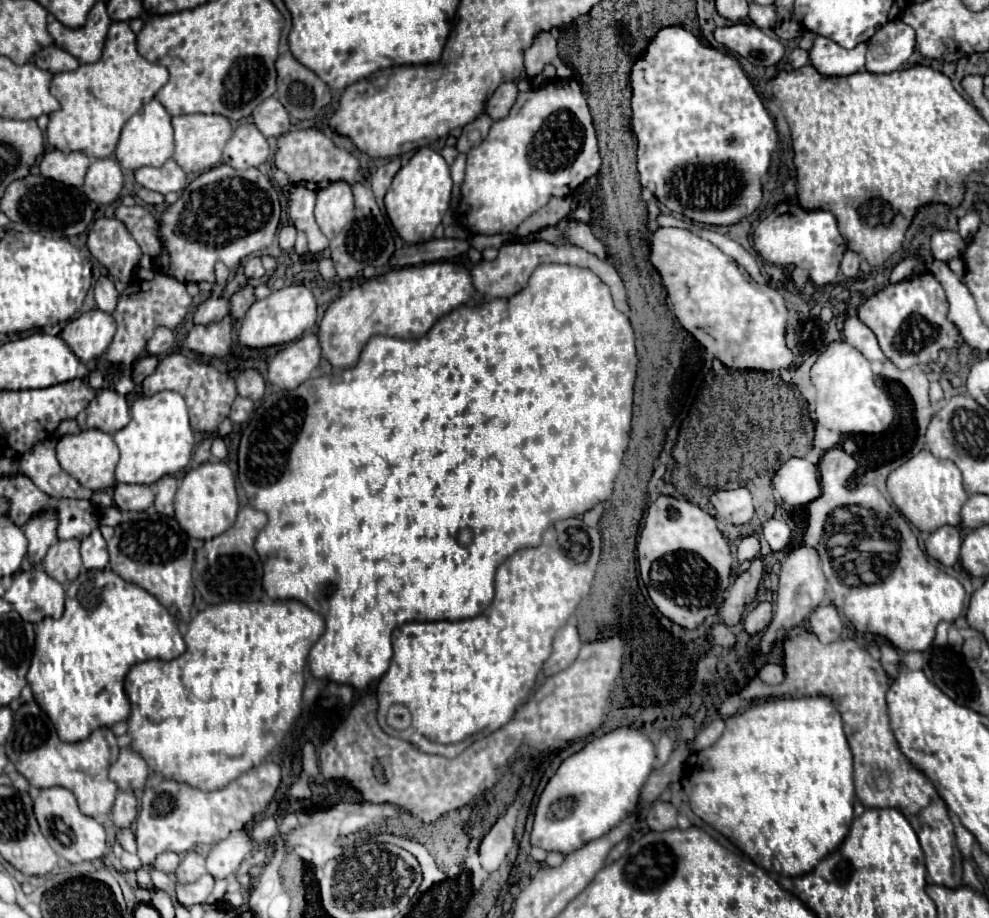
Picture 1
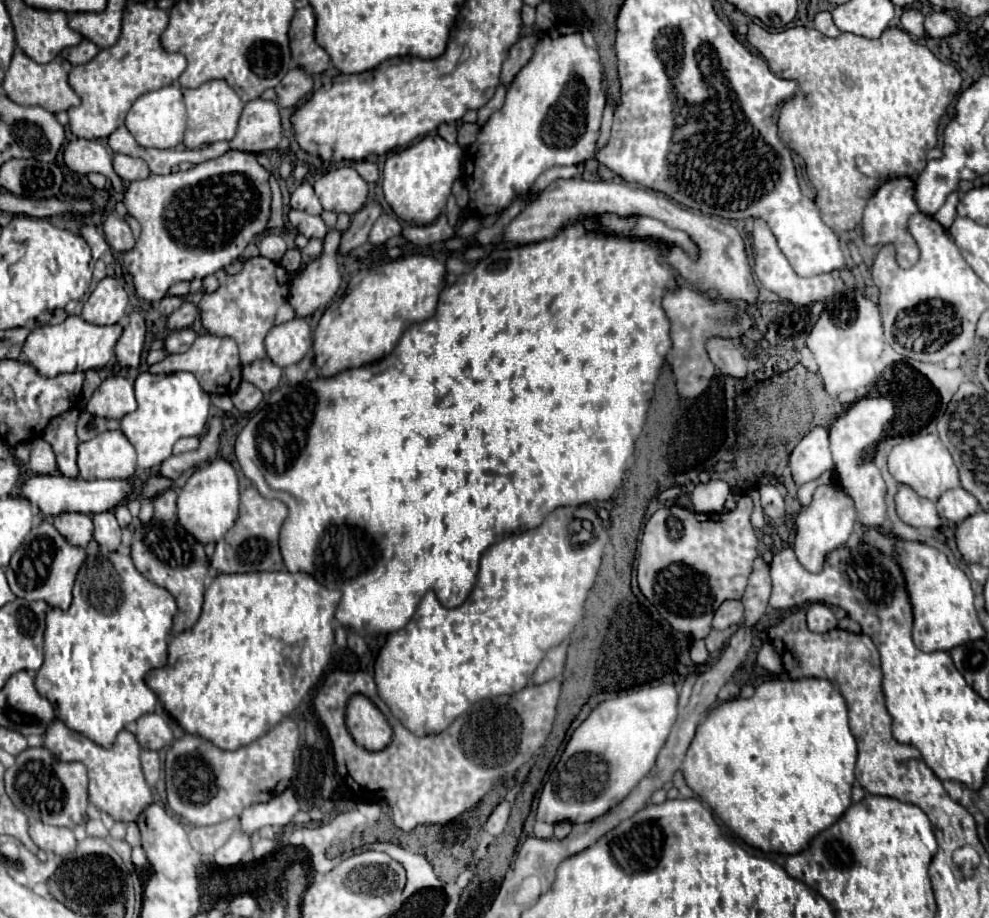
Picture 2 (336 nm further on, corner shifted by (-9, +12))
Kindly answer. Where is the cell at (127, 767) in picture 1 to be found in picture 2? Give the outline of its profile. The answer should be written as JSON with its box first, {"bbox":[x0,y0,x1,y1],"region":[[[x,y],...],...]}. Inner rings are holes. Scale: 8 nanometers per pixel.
{"bbox":[135,713,173,751],"region":[[[149,713],[149,715],[143,715],[141,719],[137,719],[135,737],[143,749],[157,751],[171,743],[173,733],[171,733],[171,727],[165,721],[165,717],[161,717],[159,713]]]}

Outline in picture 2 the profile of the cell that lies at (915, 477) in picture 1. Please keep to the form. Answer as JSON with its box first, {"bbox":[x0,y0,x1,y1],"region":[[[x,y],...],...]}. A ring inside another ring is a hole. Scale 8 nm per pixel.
{"bbox":[889,435,961,501],"region":[[[917,435],[895,445],[889,455],[889,473],[895,477],[897,483],[911,487],[913,491],[917,491],[917,495],[931,501],[937,501],[945,491],[961,485],[957,465],[949,449],[941,443],[937,435]]]}

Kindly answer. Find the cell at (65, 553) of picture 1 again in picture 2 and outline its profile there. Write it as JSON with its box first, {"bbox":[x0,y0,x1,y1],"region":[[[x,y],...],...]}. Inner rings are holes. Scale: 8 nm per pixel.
{"bbox":[53,513,93,547],"region":[[[61,513],[55,517],[53,525],[73,547],[87,547],[93,539],[93,521],[85,513]]]}

